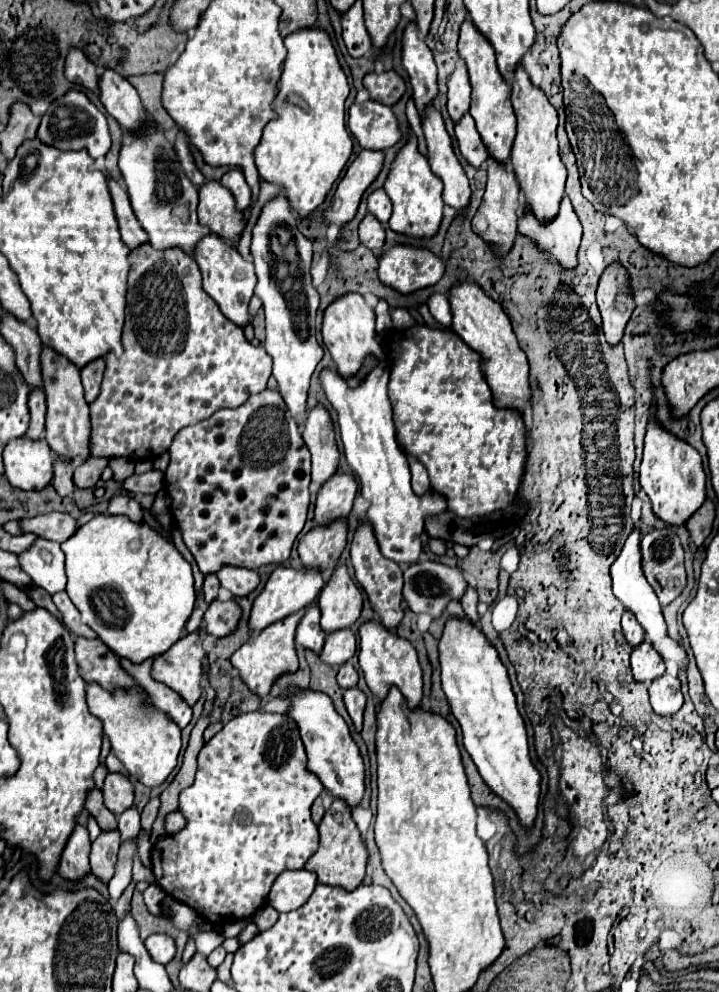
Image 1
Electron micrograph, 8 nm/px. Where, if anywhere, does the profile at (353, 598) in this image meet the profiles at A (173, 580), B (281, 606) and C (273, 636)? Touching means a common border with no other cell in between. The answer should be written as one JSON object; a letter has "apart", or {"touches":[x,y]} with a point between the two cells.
{"A":"apart","B":{"touches":[321,588]},"C":"apart"}

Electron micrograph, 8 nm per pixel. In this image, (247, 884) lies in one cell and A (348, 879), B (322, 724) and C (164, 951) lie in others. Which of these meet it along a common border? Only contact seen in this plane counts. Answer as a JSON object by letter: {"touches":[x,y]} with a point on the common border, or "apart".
{"A":{"touches":[317,846]},"B":{"touches":[305,750]},"C":"apart"}

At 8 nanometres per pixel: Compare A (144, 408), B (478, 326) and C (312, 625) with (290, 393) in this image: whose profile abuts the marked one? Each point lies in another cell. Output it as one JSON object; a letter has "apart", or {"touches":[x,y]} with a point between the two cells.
{"A":{"touches":[271,358]},"B":"apart","C":"apart"}

